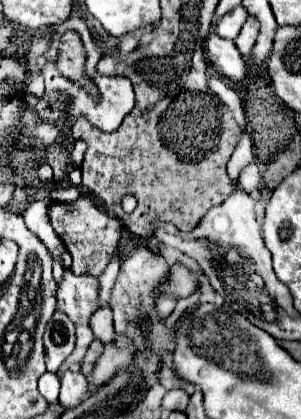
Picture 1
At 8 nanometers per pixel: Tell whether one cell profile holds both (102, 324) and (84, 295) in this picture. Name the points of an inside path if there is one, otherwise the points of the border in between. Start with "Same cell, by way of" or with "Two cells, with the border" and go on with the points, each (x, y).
Two cells, with the border (95, 339), (94, 333), (92, 332), (90, 320), (91, 317), (94, 315), (94, 312), (97, 312), (102, 306)

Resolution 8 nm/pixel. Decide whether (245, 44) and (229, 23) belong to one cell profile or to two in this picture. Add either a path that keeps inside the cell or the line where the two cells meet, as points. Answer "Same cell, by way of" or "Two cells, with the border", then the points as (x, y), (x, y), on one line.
Two cells, with the border (234, 41), (238, 37), (238, 34), (240, 34), (240, 30), (242, 29), (244, 22), (246, 22), (246, 20), (249, 18), (249, 15)

